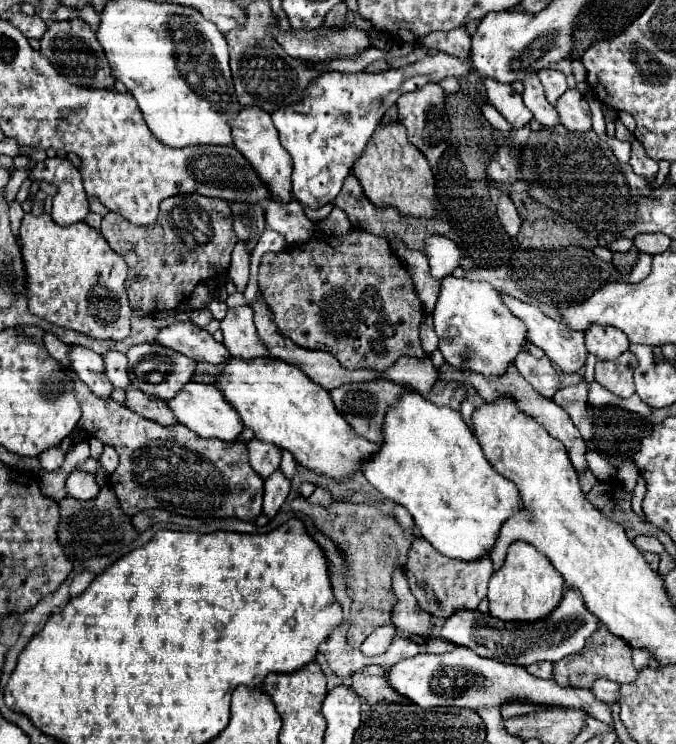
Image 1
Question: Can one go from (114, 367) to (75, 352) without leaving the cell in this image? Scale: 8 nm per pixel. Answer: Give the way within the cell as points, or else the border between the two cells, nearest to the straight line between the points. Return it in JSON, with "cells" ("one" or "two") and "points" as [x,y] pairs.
{"cells":"two","points":[[102,355],[105,367],[105,374],[107,375],[108,381],[111,382],[111,384],[114,387]]}

